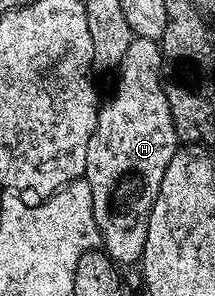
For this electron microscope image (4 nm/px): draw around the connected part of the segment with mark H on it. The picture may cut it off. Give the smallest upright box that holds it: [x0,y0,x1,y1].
[85,37,181,267]

